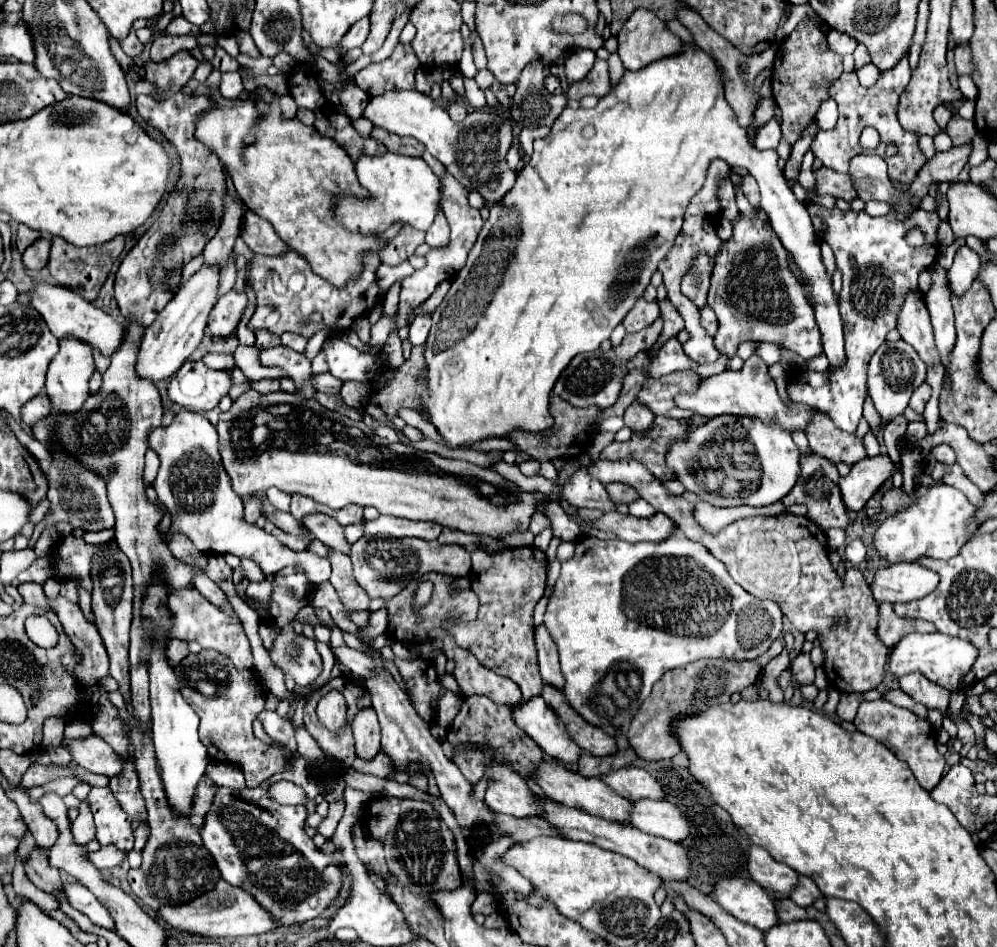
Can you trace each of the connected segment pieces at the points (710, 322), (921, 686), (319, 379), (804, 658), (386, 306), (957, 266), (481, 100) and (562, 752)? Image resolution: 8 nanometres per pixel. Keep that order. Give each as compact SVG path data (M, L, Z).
M707 305L701 309L701 325L703 325L703 329L707 331L707 335L715 337L715 331L717 331L717 319L715 319L715 313L711 311L711 307L707 307Z
M903 675L899 685L915 703L925 705L927 709L937 709L943 713L943 717L947 717L949 691L945 687L927 681L923 675Z
M321 373L321 375L315 375L315 385L321 389L321 393L339 393L341 389L341 381L335 379L331 373Z
M799 653L791 661L791 673L799 685L811 685L815 679L815 667L809 659L809 653Z
M395 281L383 301L382 316L395 317L397 314L397 303L399 303L399 289L401 289L401 281Z
M963 245L957 255L955 255L955 261L951 265L951 269L947 271L947 277L949 277L949 287L951 287L951 293L953 295L963 295L971 283L975 281L975 271L979 269L981 265L981 257L969 249L967 245Z
M465 81L465 97L467 97L467 103L469 103L475 111L485 107L485 95L483 95L483 91L475 85L475 81Z
M537 695L527 701L521 699L511 707L511 715L517 727L523 729L547 755L563 763L579 759L581 749L567 735L567 729L559 723L559 717L551 711L551 707L547 707L543 697Z

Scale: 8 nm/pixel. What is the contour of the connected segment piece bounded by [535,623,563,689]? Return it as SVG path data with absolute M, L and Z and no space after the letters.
M543 623L535 627L535 643L537 643L537 651L539 651L541 677L547 679L547 683L551 683L553 687L561 689L563 687L563 675L559 671L557 647L555 647L555 643L553 643L553 639L551 639L551 635Z

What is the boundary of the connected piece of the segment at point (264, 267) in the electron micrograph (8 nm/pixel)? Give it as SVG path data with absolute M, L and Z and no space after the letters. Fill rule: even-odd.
M287 249L283 255L253 255L249 267L249 283L257 295L257 309L249 319L249 329L267 329L273 335L281 335L285 331L299 333L303 337L311 337L321 325L327 325L329 331L345 331L351 327L353 319L359 315L369 315L377 301L383 299L385 291L381 291L375 283L375 271L379 267L379 255L367 251L363 255L361 273L347 281L343 287L335 287L323 277L315 275L307 259L293 249ZM313 313L321 313L321 323L311 323L309 317Z

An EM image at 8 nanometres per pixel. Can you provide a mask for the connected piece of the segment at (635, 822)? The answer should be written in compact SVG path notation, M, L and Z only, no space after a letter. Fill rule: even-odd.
M635 799L629 809L629 823L649 835L683 841L689 835L689 823L683 813L667 803L653 799Z

